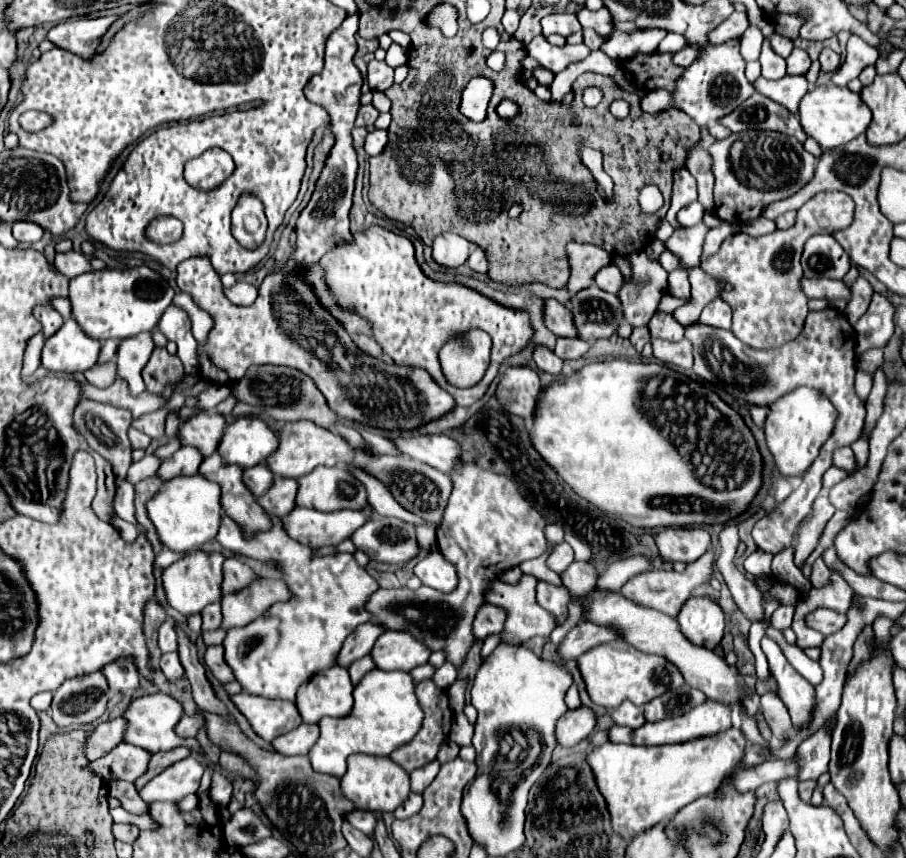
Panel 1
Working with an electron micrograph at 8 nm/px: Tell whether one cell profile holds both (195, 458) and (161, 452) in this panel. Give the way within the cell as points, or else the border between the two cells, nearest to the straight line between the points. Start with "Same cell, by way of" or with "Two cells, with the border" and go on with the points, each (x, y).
Two cells, with the border (162, 461), (165, 458), (171, 458), (181, 446)

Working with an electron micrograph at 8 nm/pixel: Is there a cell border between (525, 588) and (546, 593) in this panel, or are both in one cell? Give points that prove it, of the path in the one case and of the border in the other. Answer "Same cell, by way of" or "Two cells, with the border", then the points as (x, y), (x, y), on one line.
Two cells, with the border (538, 581), (536, 587), (537, 604), (541, 606), (541, 608), (544, 608), (547, 612), (550, 612), (550, 615), (554, 616), (555, 626)

